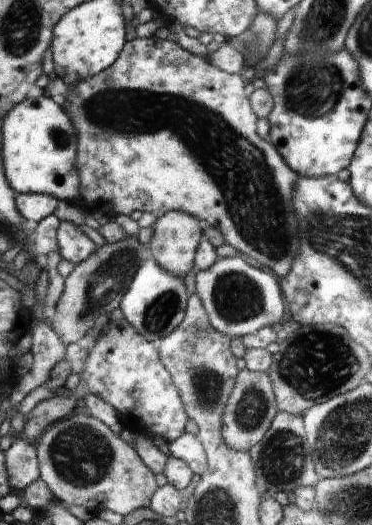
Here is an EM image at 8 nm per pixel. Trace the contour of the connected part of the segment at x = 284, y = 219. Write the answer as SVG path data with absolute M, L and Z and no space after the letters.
M133 35L125 49L119 54L113 66L102 73L81 80L70 85L71 93L65 98L63 111L74 120L75 129L79 132L78 176L81 180L79 193L73 199L74 204L92 214L100 211L112 219L118 215L129 216L133 211L153 213L157 219L170 211L187 213L198 217L203 224L215 227L223 234L225 243L235 247L239 255L248 255L251 261L257 262L275 272L280 278L290 274L291 266L299 253L298 218L294 212L294 191L298 186L298 174L282 158L278 148L270 141L264 140L258 134L258 116L251 111L249 99L243 93L243 79L239 74L228 74L222 69L211 67L204 57L191 54L177 42L162 40L153 35L148 38L139 38Z

